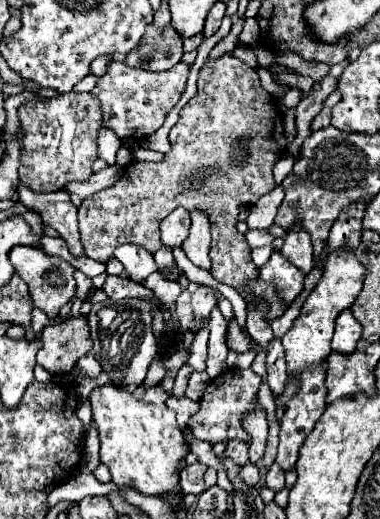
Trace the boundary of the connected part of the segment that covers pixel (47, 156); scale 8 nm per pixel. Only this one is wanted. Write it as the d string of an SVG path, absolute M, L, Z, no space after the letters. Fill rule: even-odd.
M63 94L61 98L39 98L19 106L23 124L23 152L19 178L35 192L55 192L69 182L89 180L91 164L97 160L97 130L101 128L99 102L89 94Z

